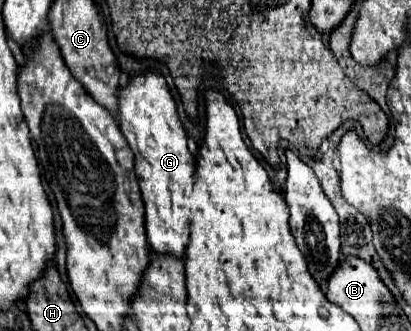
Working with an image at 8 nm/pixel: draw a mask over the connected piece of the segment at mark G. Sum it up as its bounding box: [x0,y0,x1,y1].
[120,72,196,260]

